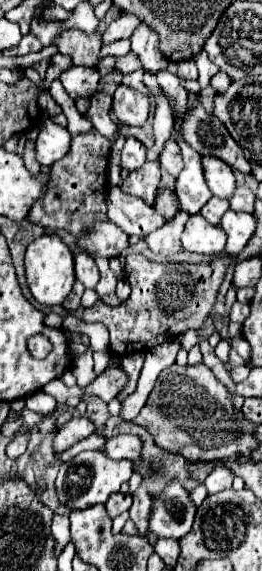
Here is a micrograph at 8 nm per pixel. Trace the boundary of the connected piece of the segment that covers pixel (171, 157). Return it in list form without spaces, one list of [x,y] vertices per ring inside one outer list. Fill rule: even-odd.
[[[169,138],[165,142],[165,148],[163,152],[159,154],[159,164],[173,176],[179,174],[179,170],[183,168],[183,160],[181,160],[181,154],[179,154],[179,146]]]

